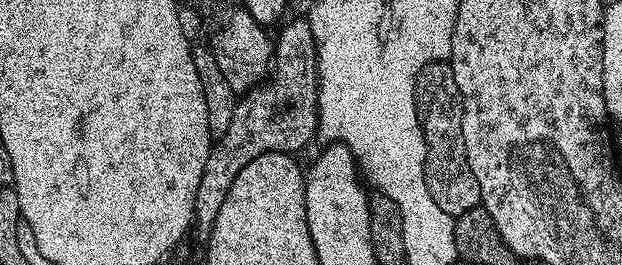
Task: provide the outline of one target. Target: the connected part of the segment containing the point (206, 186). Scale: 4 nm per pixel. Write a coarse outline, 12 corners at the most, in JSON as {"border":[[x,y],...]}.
{"border":[[307,19],[276,36],[270,75],[236,101],[194,198],[206,238],[242,166],[316,130]]}

